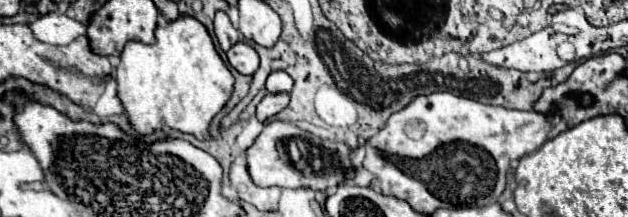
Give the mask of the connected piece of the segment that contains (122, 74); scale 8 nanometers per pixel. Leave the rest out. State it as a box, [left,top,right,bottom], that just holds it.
[115,16,235,140]

